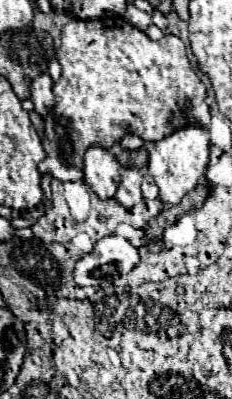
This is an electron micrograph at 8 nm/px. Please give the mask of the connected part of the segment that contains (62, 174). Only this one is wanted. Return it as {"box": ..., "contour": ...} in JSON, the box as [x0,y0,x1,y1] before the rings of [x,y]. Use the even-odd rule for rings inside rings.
{"box":[39,16,211,182],"contour":[[[121,16],[99,20],[73,18],[61,30],[61,48],[57,52],[57,60],[61,64],[61,78],[53,84],[57,106],[45,118],[47,158],[39,164],[41,174],[49,172],[61,182],[81,180],[83,154],[93,146],[111,148],[127,134],[137,134],[145,142],[157,142],[185,126],[201,126],[209,130],[211,114],[205,102],[207,88],[199,72],[189,62],[183,40],[173,34],[165,34],[161,40],[155,42]]]}

